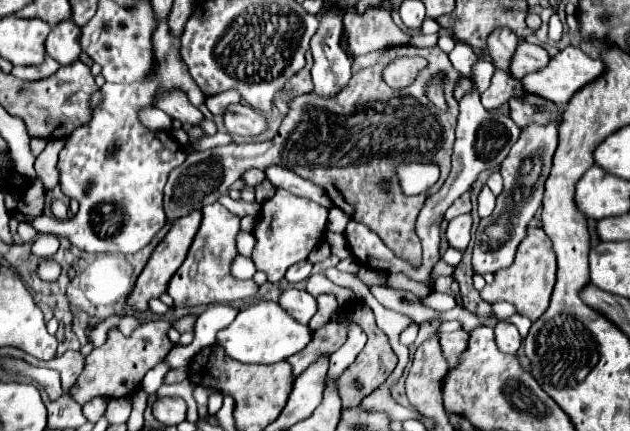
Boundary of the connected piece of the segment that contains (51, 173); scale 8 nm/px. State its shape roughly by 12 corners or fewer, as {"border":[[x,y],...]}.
{"border":[[50,139],[34,168],[47,191],[59,182],[65,139]]}

